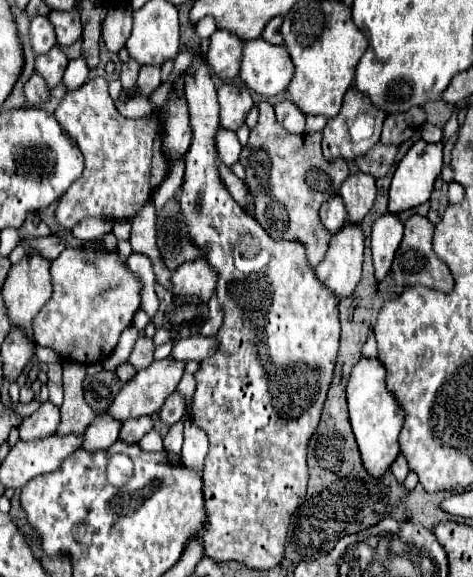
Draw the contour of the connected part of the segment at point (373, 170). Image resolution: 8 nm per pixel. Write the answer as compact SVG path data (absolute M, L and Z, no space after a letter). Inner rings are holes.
M377 143L369 153L357 157L355 163L357 163L357 167L361 171L371 173L373 177L379 179L379 177L387 175L395 155L397 155L397 147L395 145L381 145L381 143Z

